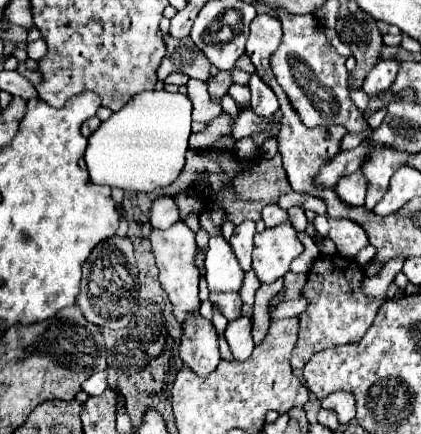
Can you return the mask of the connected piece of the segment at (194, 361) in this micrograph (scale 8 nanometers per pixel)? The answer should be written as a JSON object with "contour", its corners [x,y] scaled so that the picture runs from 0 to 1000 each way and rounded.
{"contour":[[[463,724],[449,728],[435,765],[439,770],[430,779],[425,825],[468,866],[496,866],[525,834],[515,765],[506,747],[492,742],[477,724]]]}

